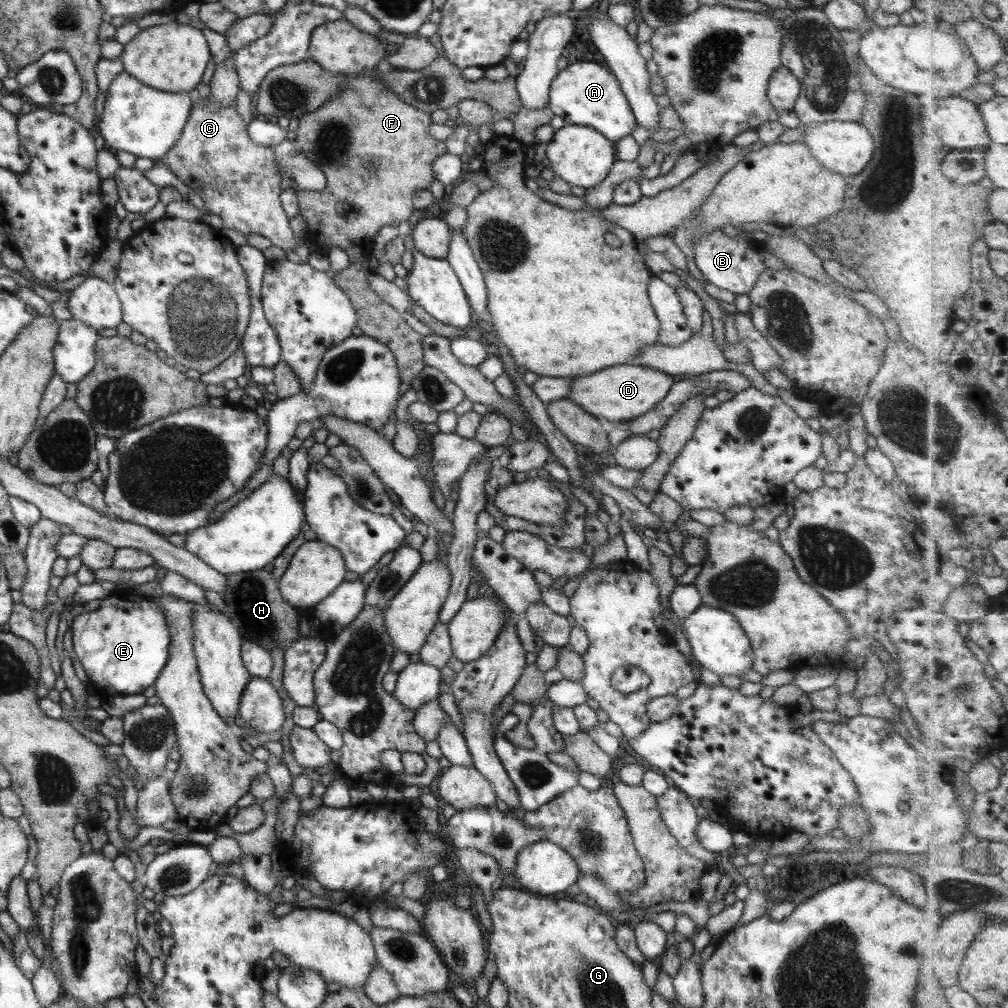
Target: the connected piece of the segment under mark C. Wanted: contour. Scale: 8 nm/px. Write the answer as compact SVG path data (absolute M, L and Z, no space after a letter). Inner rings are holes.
M190 91L189 96L192 99L192 108L179 134L180 138L177 138L173 147L169 148L163 157L153 161L153 165L165 164L189 190L199 196L206 212L217 214L221 218L221 226L238 230L243 236L248 235L249 232L261 235L271 241L272 246L279 247L284 252L296 248L302 240L295 239L293 236L289 219L280 205L282 178L277 173L272 148L255 145L249 140L247 124L244 124L237 115L235 104L219 107L211 94L207 96L207 99L203 99L195 91Z

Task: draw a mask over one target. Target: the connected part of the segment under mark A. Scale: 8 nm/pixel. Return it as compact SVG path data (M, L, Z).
M575 61L558 70L555 78L551 80L548 108L554 116L563 119L564 123L589 126L606 140L613 142L630 136L637 126L617 79L609 69L593 61Z

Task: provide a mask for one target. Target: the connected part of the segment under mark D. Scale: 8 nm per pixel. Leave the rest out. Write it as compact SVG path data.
M620 364L599 370L597 374L576 377L569 386L566 398L603 423L625 423L645 414L663 400L674 382L671 377L649 367Z

